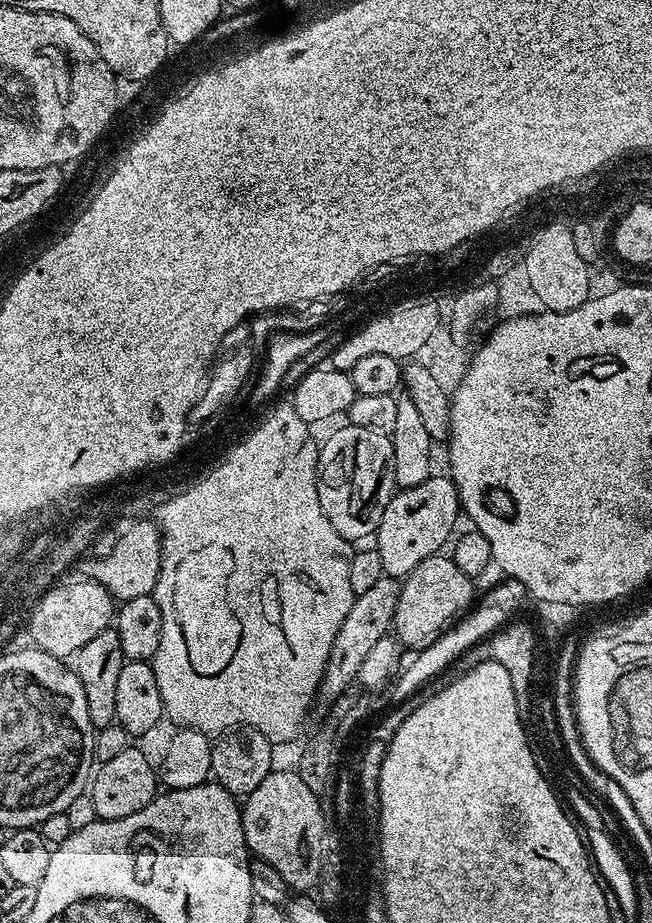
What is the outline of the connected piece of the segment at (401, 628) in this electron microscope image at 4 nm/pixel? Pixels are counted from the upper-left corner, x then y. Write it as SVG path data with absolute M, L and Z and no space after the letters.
M444 555L426 558L410 575L403 577L391 627L394 629L395 639L405 649L421 650L431 646L474 603L474 580L458 568L451 555Z

